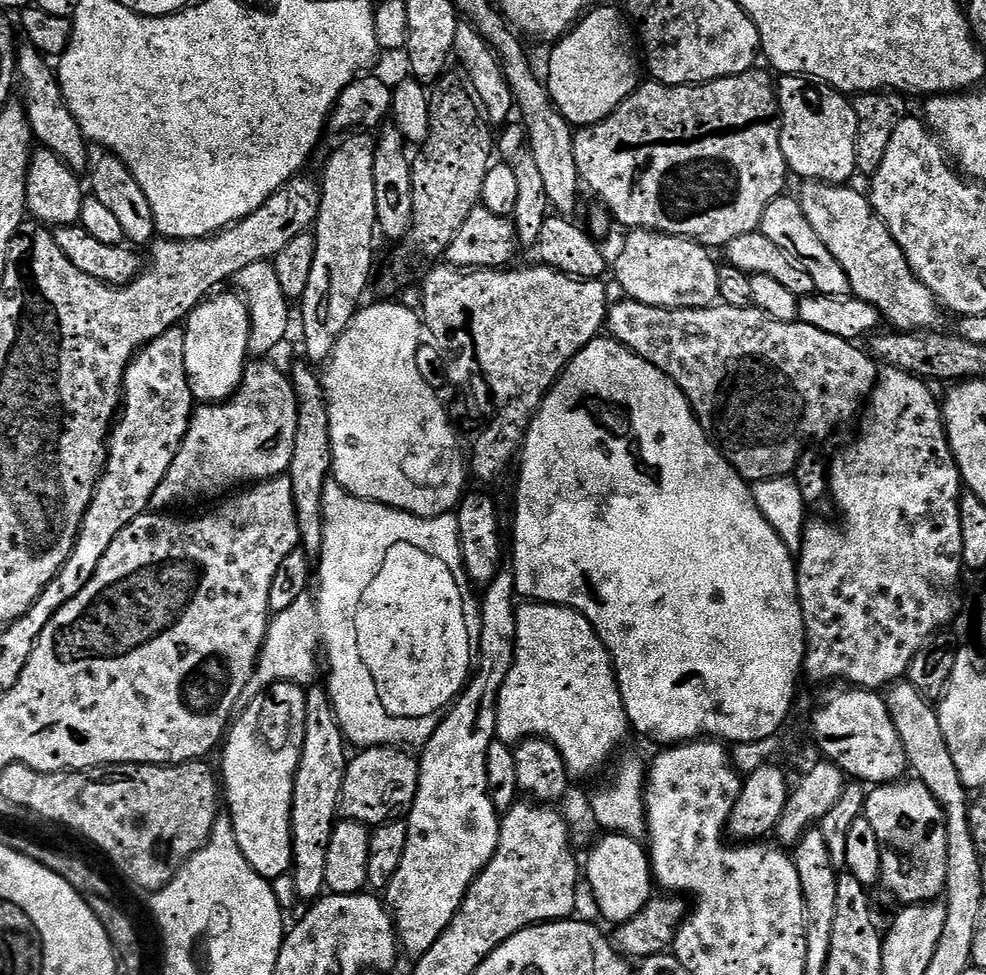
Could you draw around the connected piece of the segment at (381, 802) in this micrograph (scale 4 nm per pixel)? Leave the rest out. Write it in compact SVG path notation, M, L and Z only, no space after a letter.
M381 746L378 748L365 748L357 751L355 755L348 761L348 769L346 770L346 778L344 779L344 785L342 786L342 794L340 795L340 812L342 813L343 819L345 820L357 820L363 824L369 826L375 826L378 824L386 824L389 820L393 819L397 814L407 813L408 809L411 808L414 798L418 794L418 778L420 777L420 762L419 759L414 755L411 756L411 751L405 750L400 746Z

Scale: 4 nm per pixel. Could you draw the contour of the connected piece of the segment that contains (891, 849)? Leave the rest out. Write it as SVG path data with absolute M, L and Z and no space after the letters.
M905 778L895 784L873 787L864 803L863 819L874 826L874 834L880 843L880 880L901 901L901 905L936 902L945 895L946 886L946 822L944 807L926 790L922 781Z

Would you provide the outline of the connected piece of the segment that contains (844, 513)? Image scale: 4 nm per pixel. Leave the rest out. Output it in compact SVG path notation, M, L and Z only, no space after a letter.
M885 367L883 371L877 375L876 387L872 389L871 396L866 401L866 407L862 412L862 421L864 425L861 426L860 440L853 442L849 448L844 448L836 456L836 461L827 465L828 473L828 491L830 493L830 500L836 503L836 508L840 511L841 524L831 524L828 520L812 520L807 521L804 537L798 549L798 559L796 560L796 585L798 586L798 594L800 595L800 605L802 606L802 618L804 619L804 629L806 630L806 638L808 639L808 654L804 658L803 675L808 676L816 684L828 684L831 680L845 680L843 683L848 686L855 686L857 688L866 688L869 690L884 690L889 686L903 681L908 675L908 667L910 662L914 662L914 654L918 654L918 650L922 650L922 646L932 639L933 635L941 630L947 629L948 623L956 616L956 611L960 608L960 596L955 592L955 588L960 584L960 572L965 571L964 559L962 558L962 518L960 517L960 497L962 495L962 481L960 479L960 471L956 465L956 459L952 453L952 448L948 444L948 432L944 429L944 414L942 411L941 401L936 400L936 396L931 392L929 385L921 380L918 376L912 376L908 372L903 372L897 368Z

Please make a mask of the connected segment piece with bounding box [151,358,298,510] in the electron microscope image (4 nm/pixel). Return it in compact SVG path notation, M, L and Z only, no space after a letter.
M260 358L249 363L233 396L219 404L200 404L193 411L186 438L166 478L154 490L153 509L172 510L175 504L203 496L223 497L237 486L287 473L290 458L294 458L294 434L298 434L296 387L285 369L268 362Z

